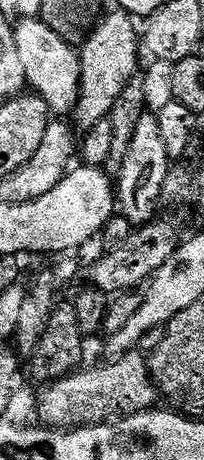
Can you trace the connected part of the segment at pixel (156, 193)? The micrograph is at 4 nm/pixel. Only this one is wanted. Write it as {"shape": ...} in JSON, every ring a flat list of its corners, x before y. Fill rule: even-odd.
{"shape":[[147,112,139,120,139,128,135,128,135,136,129,145,125,163,119,168,121,174,117,179,117,202,126,220,132,227,138,228,156,217,157,204,162,199,163,182,171,173,171,159,167,147,163,144,159,124,152,113]]}

